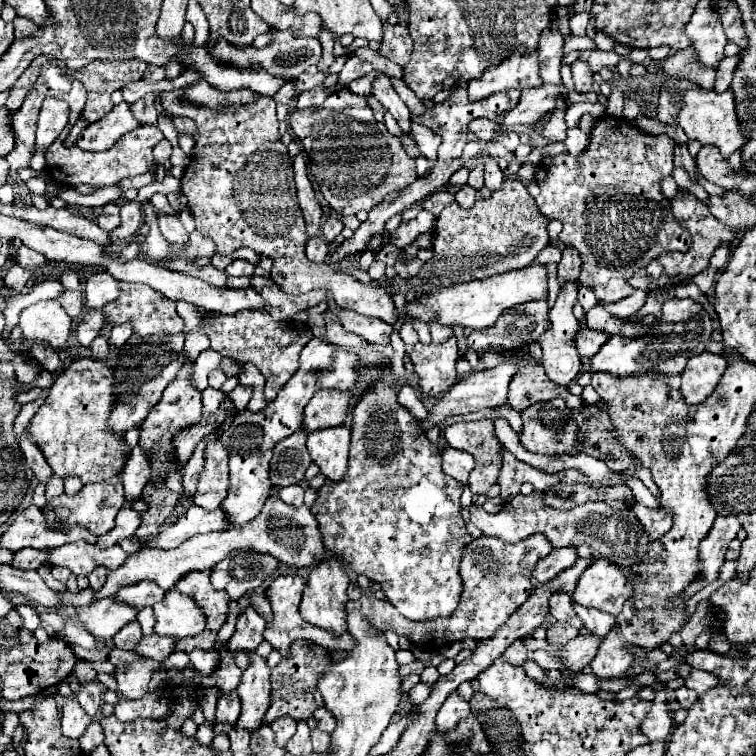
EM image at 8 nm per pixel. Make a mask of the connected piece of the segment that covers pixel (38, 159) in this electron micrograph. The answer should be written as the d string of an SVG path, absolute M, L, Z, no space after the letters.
M45 99L39 115L37 125L37 139L35 139L35 153L29 161L29 169L45 171L45 151L53 145L59 133L65 129L69 121L69 107L61 99Z

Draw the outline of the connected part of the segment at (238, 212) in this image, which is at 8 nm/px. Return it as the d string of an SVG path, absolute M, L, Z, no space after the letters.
M167 91L161 99L163 109L177 117L189 117L197 125L199 141L195 141L193 155L189 165L185 167L183 179L181 179L181 193L189 201L189 211L195 217L197 231L203 235L209 235L215 245L217 253L229 255L239 247L249 247L257 253L263 253L273 259L271 279L275 285L279 285L285 293L309 293L313 289L325 289L331 293L333 301L343 307L351 309L361 315L377 317L381 321L387 321L391 325L397 323L393 311L395 303L391 295L377 285L361 283L345 273L335 273L333 267L327 263L311 263L305 257L305 221L301 207L297 203L295 195L295 179L293 179L293 159L287 153L287 147L281 143L279 133L279 121L275 115L275 101L273 97L257 97L253 105L247 107L225 107L225 109L207 109L207 107L195 107L193 103L187 103L185 91Z

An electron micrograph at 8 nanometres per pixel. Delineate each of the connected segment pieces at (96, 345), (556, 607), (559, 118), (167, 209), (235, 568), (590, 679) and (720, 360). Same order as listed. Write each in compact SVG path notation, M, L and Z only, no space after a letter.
M99 335L93 343L91 343L91 353L93 353L93 359L105 359L109 355L109 343L103 335Z
M553 593L549 599L549 613L557 619L557 621L567 621L571 617L575 617L575 611L571 607L571 597L567 593Z
M559 99L557 109L551 113L551 119L547 119L547 123L543 125L541 135L545 137L547 145L567 139L567 125L565 125L565 119L563 119L565 117L565 109L567 109L567 103L563 99Z
M155 193L154 195L152 195L149 201L150 204L154 207L154 209L161 214L180 215L180 213L177 214L176 211L173 211L172 207L168 203L166 196L163 194Z
M237 549L213 567L211 585L227 591L233 601L239 601L247 591L261 587L277 567L279 561L267 553Z
M579 673L575 679L569 681L569 685L575 685L577 689L583 689L587 693L597 693L601 691L599 683L597 683L597 677L591 673L591 675L585 675L585 673Z
M709 351L691 357L681 373L681 395L685 403L703 403L715 391L715 385L727 369L727 363L729 359L725 355L713 355Z

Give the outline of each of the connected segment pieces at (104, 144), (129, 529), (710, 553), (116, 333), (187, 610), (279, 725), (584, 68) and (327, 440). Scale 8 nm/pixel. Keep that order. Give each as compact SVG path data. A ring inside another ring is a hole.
M129 103L115 105L103 119L91 123L81 135L77 137L77 145L83 151L105 151L107 147L115 145L117 139L133 129L139 127L139 121L133 117Z
M123 507L115 519L115 527L107 535L99 537L99 543L95 543L95 547L113 547L113 543L117 543L119 539L131 537L139 525L141 525L141 513L131 507Z
M719 515L715 519L715 525L711 527L709 535L703 539L701 545L701 561L703 561L703 579L691 587L691 593L701 591L707 583L715 581L719 575L719 569L723 565L723 555L729 547L729 543L737 537L741 529L741 523L735 515Z
M115 325L109 333L109 343L115 347L121 347L131 337L131 333L133 333L131 325Z
M177 589L167 591L165 599L153 605L157 615L155 633L171 635L177 639L199 635L205 631L207 617L203 609L189 595L179 593Z
M279 717L277 721L269 723L269 727L275 731L275 741L281 747L285 747L287 741L295 735L295 725L297 725L297 721L291 719L291 717Z
M575 61L573 65L573 81L575 81L575 89L577 91L591 91L591 85L593 85L593 71L591 67L587 65L587 61Z
M347 425L319 429L307 437L307 449L313 463L317 463L321 473L331 481L339 481L347 471L349 437L351 429Z

